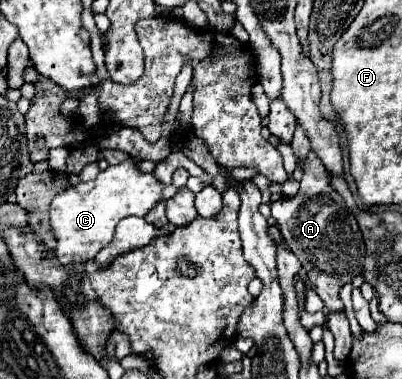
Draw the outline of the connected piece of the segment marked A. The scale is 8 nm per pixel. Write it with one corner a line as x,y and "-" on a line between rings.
313,151
307,157
299,193
287,201
271,203
271,217
277,221
287,247
307,271
309,283
315,287
317,295
331,311
341,311
343,303
339,301
339,289
363,271
365,245
355,217
341,195
329,187
327,171

